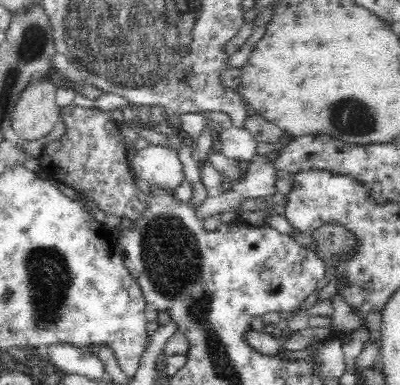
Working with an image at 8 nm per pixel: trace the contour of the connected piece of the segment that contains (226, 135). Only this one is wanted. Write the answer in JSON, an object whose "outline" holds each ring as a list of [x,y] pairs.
{"outline":[[[234,124],[229,129],[223,129],[216,135],[221,142],[222,155],[241,163],[249,163],[256,155],[257,142],[247,127],[237,127]]]}

